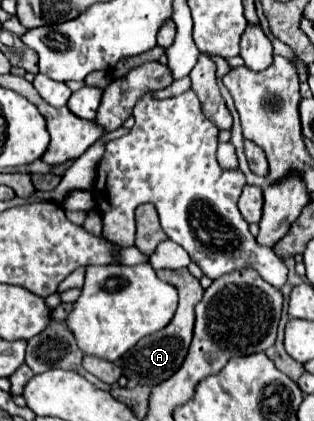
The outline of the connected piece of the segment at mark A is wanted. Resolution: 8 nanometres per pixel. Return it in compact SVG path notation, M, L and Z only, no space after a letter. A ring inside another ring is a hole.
M179 268L179 270L157 270L157 276L163 282L169 282L177 288L179 292L179 308L173 316L173 320L159 332L139 340L139 344L135 344L135 348L131 348L131 352L127 352L127 356L123 356L121 360L121 368L123 374L135 382L135 384L147 384L147 386L157 386L161 382L165 382L167 378L171 378L183 364L189 346L191 346L191 338L193 338L193 324L195 324L195 306L203 296L203 288L199 284L199 280L187 270L187 268Z

